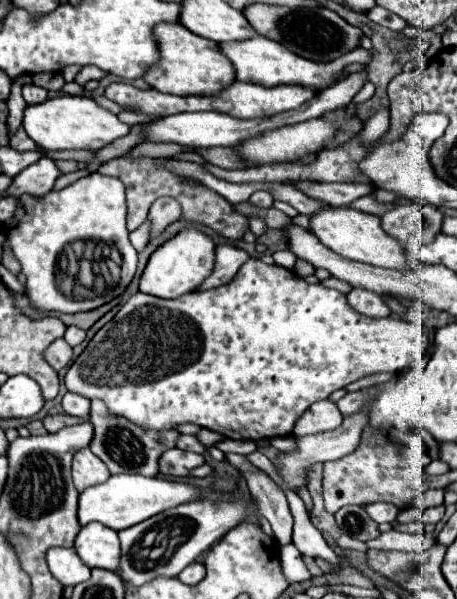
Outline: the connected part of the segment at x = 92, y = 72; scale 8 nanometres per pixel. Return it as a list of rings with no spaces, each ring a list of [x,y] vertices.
[[[85,66],[85,68],[81,68],[81,72],[75,76],[75,82],[77,84],[85,84],[85,82],[89,82],[89,80],[101,80],[103,76],[107,76],[103,70],[99,70],[97,66]]]

